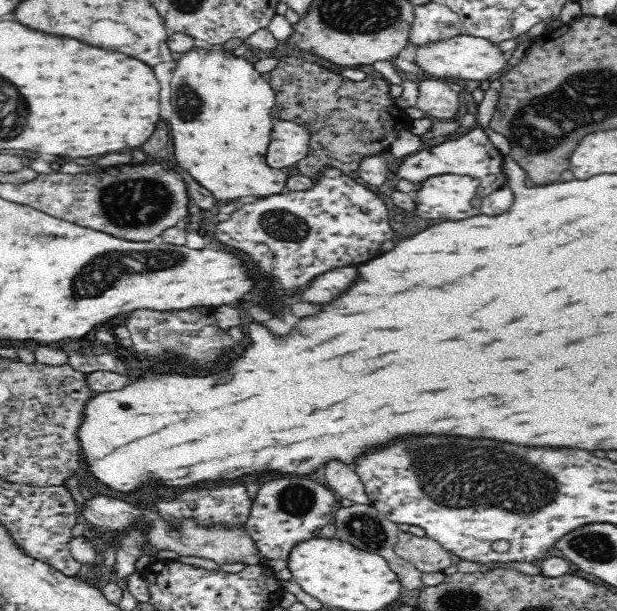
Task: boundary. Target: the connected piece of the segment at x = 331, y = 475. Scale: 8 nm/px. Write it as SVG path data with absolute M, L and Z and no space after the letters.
M332 463L332 467L328 467L328 471L326 471L326 483L332 493L338 493L343 499L350 499L356 504L370 504L365 485L354 473L354 469L350 469L350 467Z

